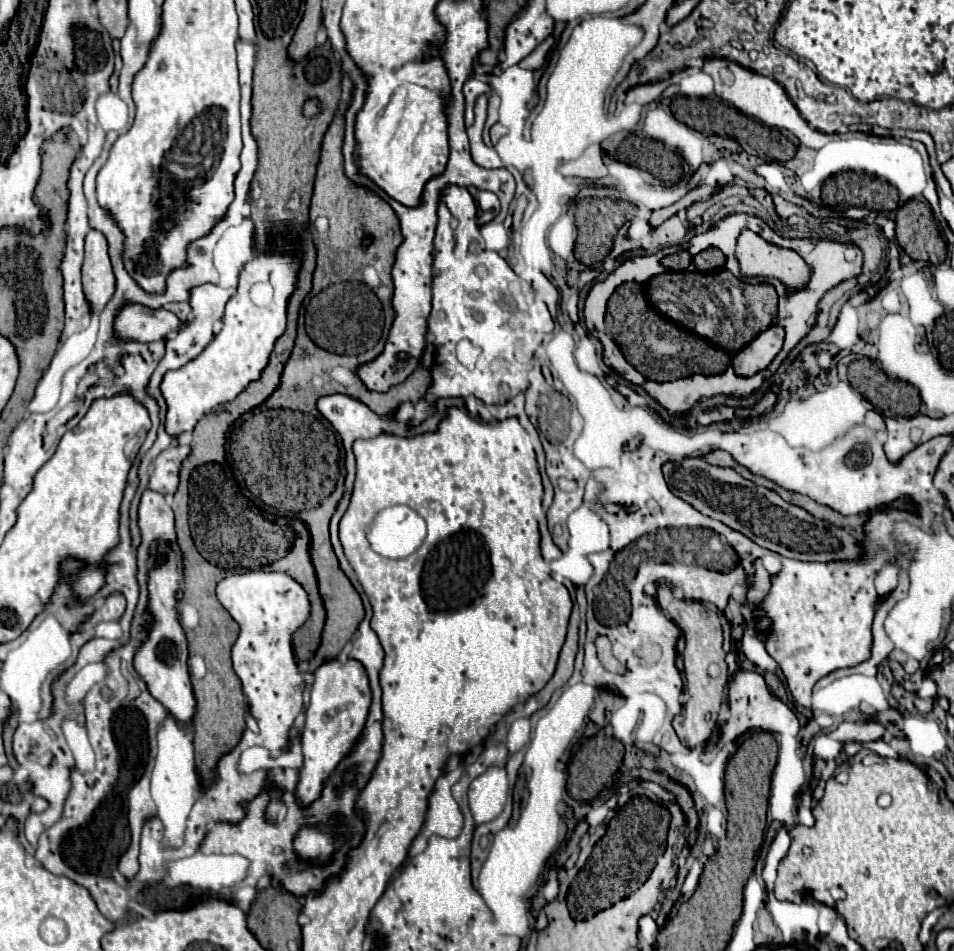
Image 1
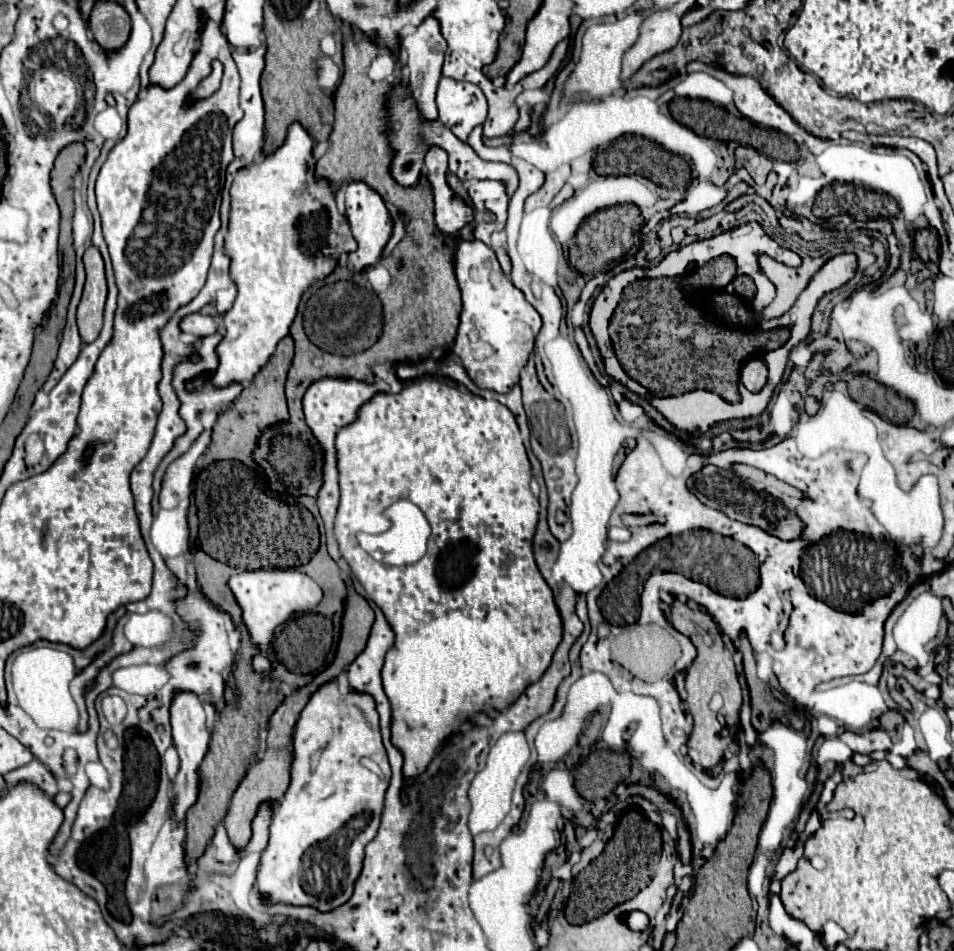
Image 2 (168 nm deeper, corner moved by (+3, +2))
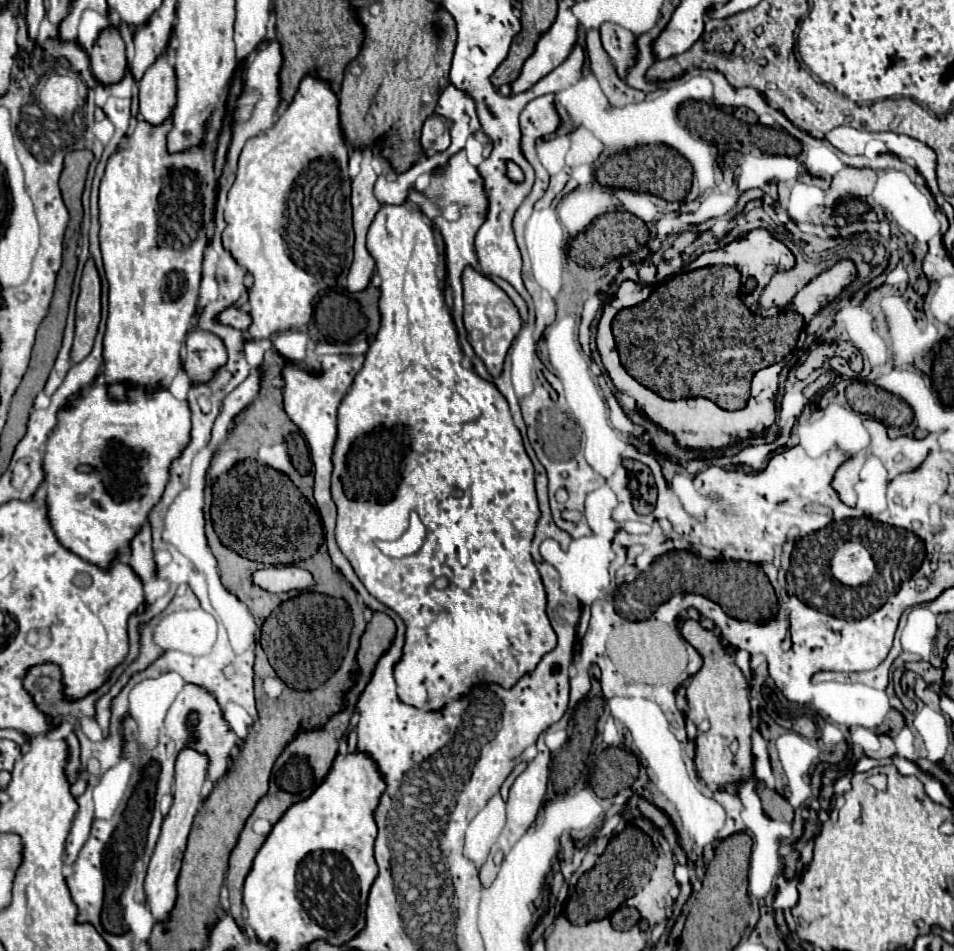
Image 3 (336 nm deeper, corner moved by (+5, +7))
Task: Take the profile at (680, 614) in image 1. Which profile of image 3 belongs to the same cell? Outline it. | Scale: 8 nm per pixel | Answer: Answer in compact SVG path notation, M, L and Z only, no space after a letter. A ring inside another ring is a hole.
M686 619L680 625L682 637L698 649L704 659L702 669L690 677L686 687L688 695L688 717L694 725L700 725L702 719L710 721L708 731L696 731L696 757L694 765L698 775L706 781L706 785L724 787L728 783L738 783L744 777L752 775L752 749L750 749L750 703L746 693L746 681L742 671L734 663L734 655L724 647L714 631L704 629L698 621Z

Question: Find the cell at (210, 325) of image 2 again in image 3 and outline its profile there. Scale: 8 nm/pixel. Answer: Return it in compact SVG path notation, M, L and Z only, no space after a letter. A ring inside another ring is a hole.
M228 307L228 309L220 311L216 319L218 319L218 323L222 323L222 325L230 325L230 327L242 329L242 331L250 325L250 315L248 315L246 311L236 309L236 307Z

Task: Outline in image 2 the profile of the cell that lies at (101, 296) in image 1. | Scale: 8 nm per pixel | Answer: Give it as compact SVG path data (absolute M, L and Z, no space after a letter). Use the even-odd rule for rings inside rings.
M96 248L88 250L84 256L86 266L86 284L84 294L78 304L78 330L84 344L96 340L102 330L102 312L106 302L106 276L104 276L104 262Z

